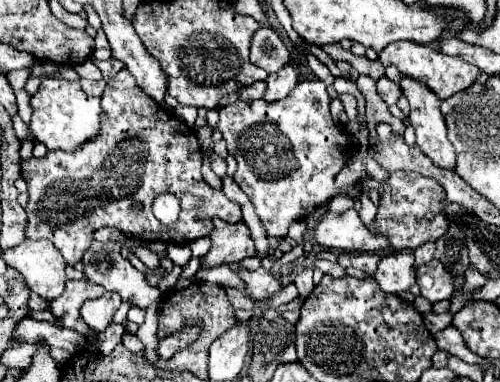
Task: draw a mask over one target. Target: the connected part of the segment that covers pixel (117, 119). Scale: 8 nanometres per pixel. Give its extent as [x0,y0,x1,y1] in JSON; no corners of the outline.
[22,69,242,265]

